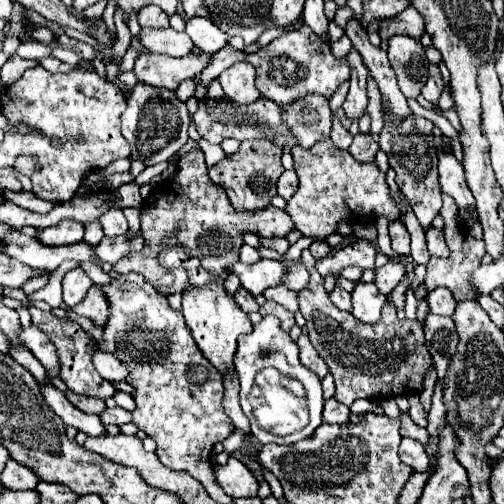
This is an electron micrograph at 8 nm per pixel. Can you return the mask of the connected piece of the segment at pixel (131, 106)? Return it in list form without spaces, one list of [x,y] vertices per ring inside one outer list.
[[[136,84],[132,90],[132,96],[128,100],[128,110],[122,116],[122,134],[132,148],[132,156],[142,160],[144,164],[152,166],[152,164],[170,160],[188,142],[188,124],[190,124],[188,108],[184,102],[180,102],[176,98],[176,94],[172,90],[158,90],[158,88],[152,88],[148,84]]]

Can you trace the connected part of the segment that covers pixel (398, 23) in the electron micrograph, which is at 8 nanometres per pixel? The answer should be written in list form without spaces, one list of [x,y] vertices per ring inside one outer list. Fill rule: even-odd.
[[[408,6],[404,12],[400,12],[394,18],[382,20],[378,26],[378,34],[382,40],[388,40],[394,34],[404,34],[404,36],[412,36],[412,38],[420,38],[426,32],[424,28],[424,18],[412,8]]]

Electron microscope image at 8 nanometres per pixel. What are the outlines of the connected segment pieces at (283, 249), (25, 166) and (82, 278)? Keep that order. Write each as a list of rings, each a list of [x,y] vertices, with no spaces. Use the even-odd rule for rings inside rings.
[[[260,238],[260,242],[262,242],[262,246],[276,250],[278,254],[286,254],[290,248],[290,242],[286,238]]]
[[[18,156],[14,166],[12,166],[18,174],[24,174],[24,176],[32,176],[34,172],[40,170],[40,164],[36,162],[34,156]]]
[[[82,268],[70,270],[62,278],[62,300],[64,300],[64,304],[68,308],[74,308],[86,296],[90,286],[92,286],[92,280],[82,272]]]

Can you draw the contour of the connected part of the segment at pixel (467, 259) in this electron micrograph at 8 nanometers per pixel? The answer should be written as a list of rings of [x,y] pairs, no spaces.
[[[442,196],[444,198],[444,206],[440,210],[440,216],[444,218],[446,226],[444,226],[444,236],[446,236],[446,244],[450,248],[450,256],[448,258],[430,258],[430,262],[426,264],[426,278],[424,278],[424,286],[430,290],[438,288],[438,286],[444,286],[452,292],[454,300],[460,302],[460,300],[472,300],[472,292],[468,292],[468,276],[480,266],[480,260],[482,256],[486,254],[484,250],[484,242],[482,240],[476,240],[468,234],[466,228],[462,228],[458,222],[456,222],[456,202],[450,198],[450,196]]]

